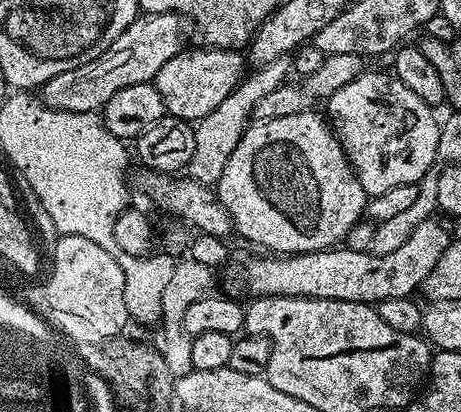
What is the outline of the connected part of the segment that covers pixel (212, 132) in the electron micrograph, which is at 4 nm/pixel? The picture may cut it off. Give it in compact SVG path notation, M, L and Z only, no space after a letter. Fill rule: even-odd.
M288 58L271 61L271 65L250 70L237 87L231 89L231 93L227 93L227 98L216 109L211 109L207 117L196 120L193 128L195 153L187 168L188 178L197 179L200 183L216 185L223 169L227 169L227 160L231 157L231 153L235 153L235 145L239 145L243 133L249 128L255 105L259 105L259 101L264 95L271 93L271 89L286 82L290 75L291 63Z

